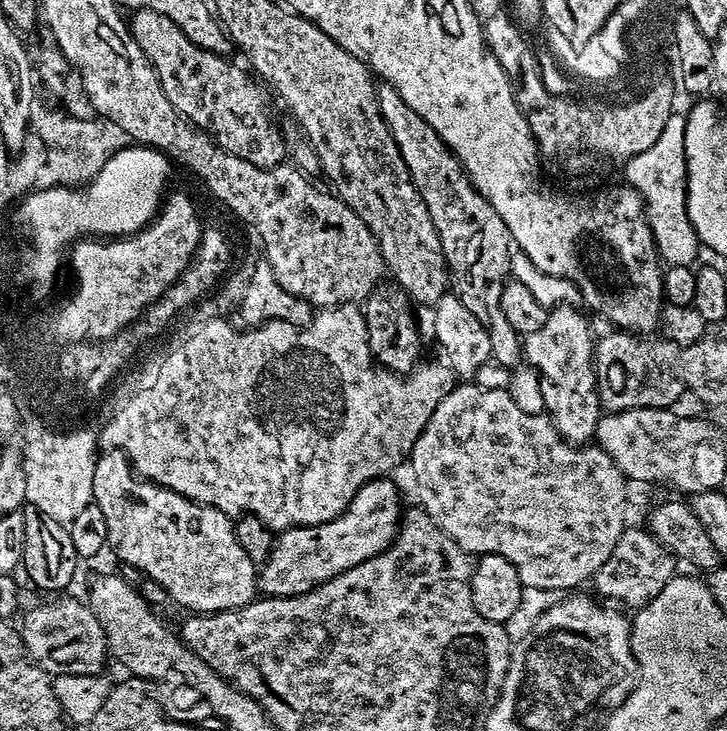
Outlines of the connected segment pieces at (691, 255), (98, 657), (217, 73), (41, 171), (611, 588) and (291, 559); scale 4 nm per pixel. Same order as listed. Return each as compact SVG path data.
M673 114L666 122L666 130L662 130L662 138L650 146L650 150L642 150L634 158L630 158L622 169L627 183L640 195L644 202L644 211L648 218L648 225L652 231L652 236L656 240L658 255L665 265L668 266L692 266L697 263L696 248L698 241L696 231L688 217L686 210L686 198L688 197L688 175L686 174L686 122L687 115Z
M60 594L49 604L36 604L24 616L24 621L19 621L18 631L28 657L49 676L98 676L105 671L104 659L109 659L108 639L104 636L98 618L92 613L91 608L83 599L71 600L68 594Z
M154 10L133 11L130 27L134 42L142 46L146 58L154 66L166 98L170 98L174 110L178 110L189 124L195 124L197 128L207 132L219 148L225 148L230 154L259 168L273 168L285 159L284 140L268 117L264 96L254 85L248 84L249 73L243 67L240 69L238 65L231 64L221 53L208 52L190 42L190 38L186 38L186 34L182 34L182 30L178 30L178 26L174 26L174 22L166 18L166 14L158 14Z
M36 97L31 107L31 129L44 128L42 142L46 148L36 176L28 180L28 189L46 189L53 186L77 187L90 182L112 155L129 147L133 141L122 126L109 119L74 119L61 109L51 110L43 97Z
M625 527L618 538L618 546L614 546L610 558L606 558L606 562L602 562L602 566L596 572L595 595L605 601L615 602L625 609L639 610L645 604L649 604L655 596L662 594L662 586L666 586L666 582L670 582L672 577L677 575L676 567L678 561L672 555L672 551L662 546L662 542L658 542L658 538L654 538L647 527Z
M381 478L363 484L346 511L330 522L283 529L275 537L270 558L259 569L259 591L264 596L297 596L385 552L402 523L400 492L390 481Z

